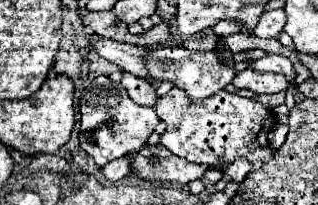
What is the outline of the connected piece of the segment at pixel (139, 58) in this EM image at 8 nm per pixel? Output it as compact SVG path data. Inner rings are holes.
M91 34L87 36L89 44L93 46L93 50L103 56L105 60L117 64L119 68L139 76L139 78L147 78L147 70L143 66L143 48L135 46L135 44L127 44L127 42L117 42L111 38L103 38L99 34Z

